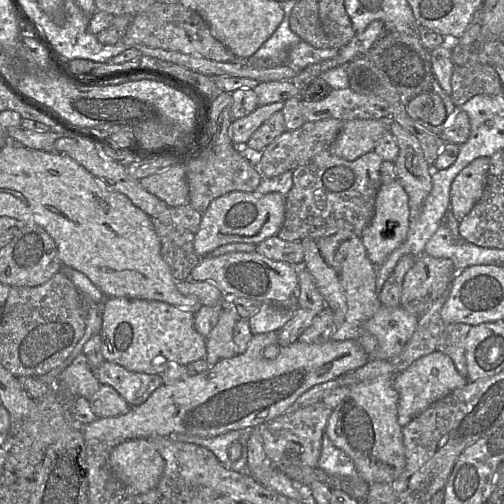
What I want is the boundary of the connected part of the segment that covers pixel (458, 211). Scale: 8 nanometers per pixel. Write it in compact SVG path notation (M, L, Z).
M479 157L455 177L450 189L450 212L459 222L481 199L486 185L490 157Z

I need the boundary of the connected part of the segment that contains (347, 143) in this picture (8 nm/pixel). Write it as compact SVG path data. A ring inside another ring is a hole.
M391 118L346 120L329 149L339 158L355 160L374 151L378 140L386 131L389 131L389 121Z

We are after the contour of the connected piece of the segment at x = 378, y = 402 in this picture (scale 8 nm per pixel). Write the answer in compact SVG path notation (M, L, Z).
M388 373L350 386L346 398L332 409L325 429L332 443L353 461L358 475L369 485L392 482L406 466L402 427L398 423L399 393L394 388L393 379L394 374Z

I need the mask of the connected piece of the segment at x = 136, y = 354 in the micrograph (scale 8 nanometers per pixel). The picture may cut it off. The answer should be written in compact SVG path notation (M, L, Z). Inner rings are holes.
M106 298L102 305L101 351L105 361L118 364L131 372L161 375L169 365L189 363L206 357L206 338L194 327L194 316L190 310L178 308L160 301Z

